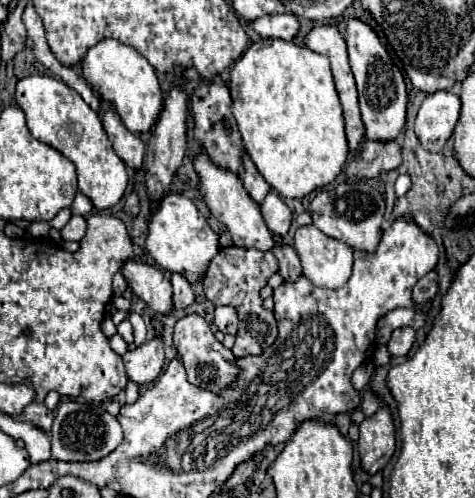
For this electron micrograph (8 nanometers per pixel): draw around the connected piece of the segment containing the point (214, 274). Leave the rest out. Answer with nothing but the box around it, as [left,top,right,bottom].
[204,246,278,356]

